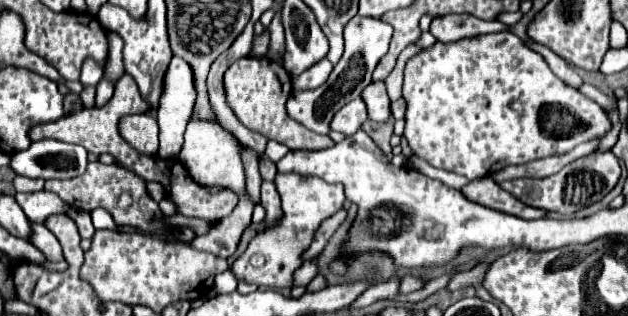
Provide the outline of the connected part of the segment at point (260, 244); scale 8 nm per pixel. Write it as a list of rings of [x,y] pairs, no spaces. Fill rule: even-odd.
[[[277,173],[275,187],[283,201],[281,223],[273,229],[265,229],[259,235],[255,235],[253,241],[249,243],[247,251],[239,259],[235,259],[229,269],[233,271],[237,281],[255,283],[255,285],[263,285],[263,287],[277,287],[277,289],[289,287],[291,289],[291,281],[293,281],[291,277],[293,277],[293,271],[301,265],[303,249],[311,243],[311,235],[315,233],[319,223],[343,207],[345,191],[343,191],[343,185],[339,185],[339,183],[327,183],[319,177],[303,177],[303,175],[295,175],[295,173],[291,173],[291,175]],[[253,255],[263,255],[265,265],[259,265],[259,267],[251,265]]]

